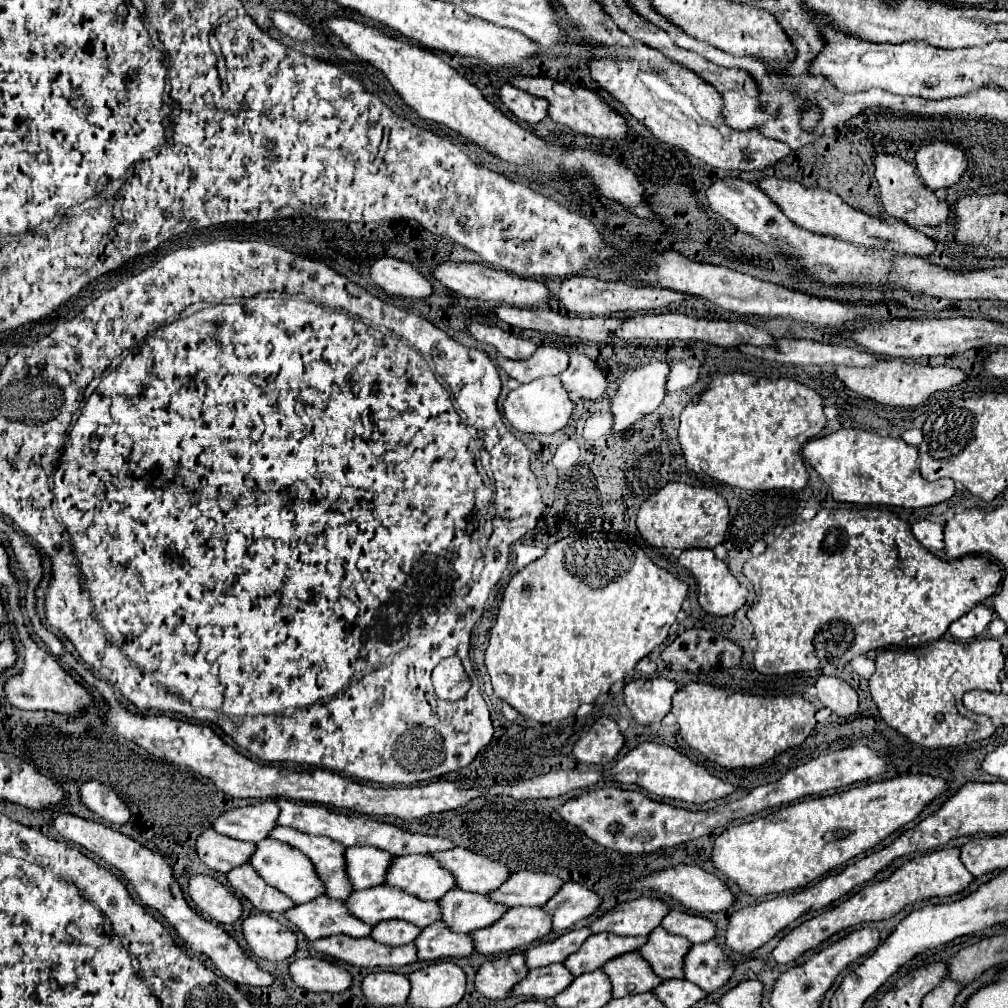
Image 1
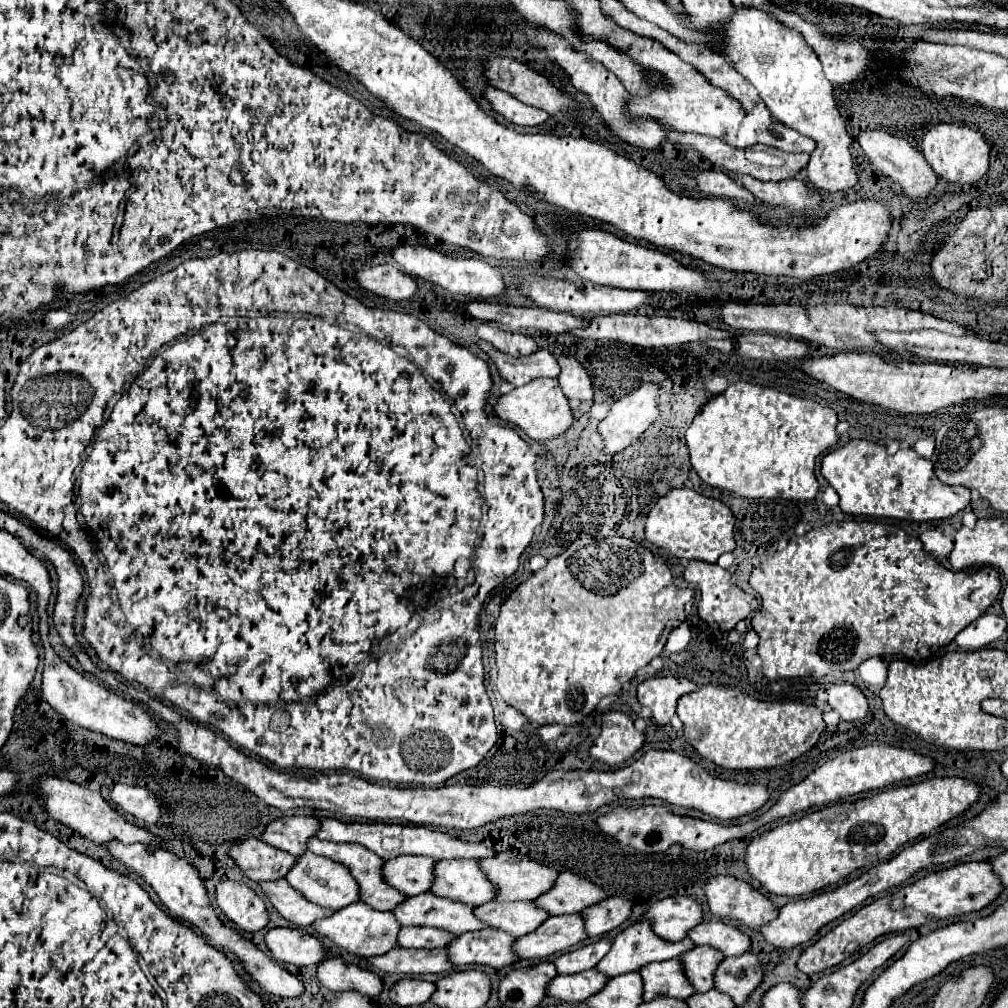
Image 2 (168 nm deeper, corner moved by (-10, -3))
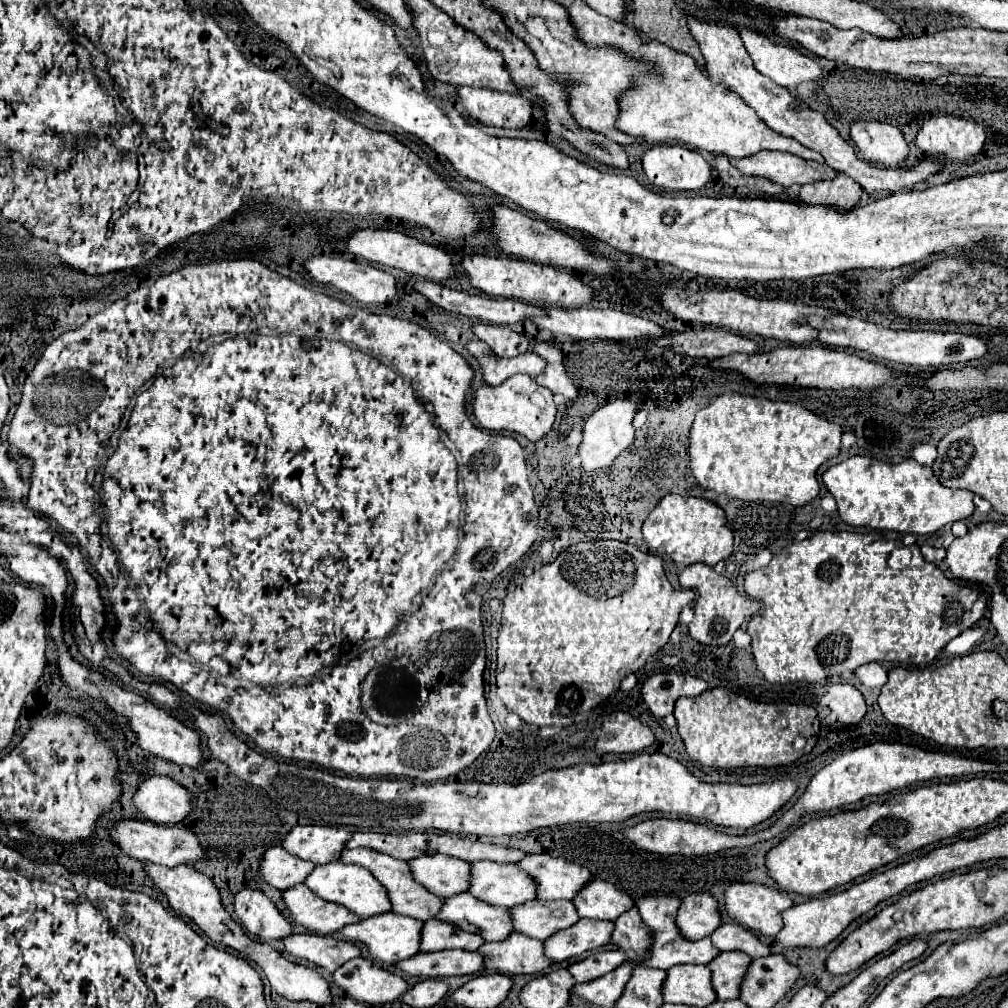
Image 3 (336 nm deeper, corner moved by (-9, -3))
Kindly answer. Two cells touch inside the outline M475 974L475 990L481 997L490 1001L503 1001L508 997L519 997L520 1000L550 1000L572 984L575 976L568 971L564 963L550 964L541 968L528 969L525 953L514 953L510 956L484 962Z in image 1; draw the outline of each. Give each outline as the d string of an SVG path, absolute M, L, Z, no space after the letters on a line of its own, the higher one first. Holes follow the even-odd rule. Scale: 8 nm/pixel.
M514 953L510 956L484 962L475 974L475 990L481 997L490 1001L503 1001L511 997L511 992L529 969L525 963L525 953Z
M564 963L550 964L541 968L529 969L524 980L514 986L511 997L520 1000L550 1000L572 984L575 976L568 971Z

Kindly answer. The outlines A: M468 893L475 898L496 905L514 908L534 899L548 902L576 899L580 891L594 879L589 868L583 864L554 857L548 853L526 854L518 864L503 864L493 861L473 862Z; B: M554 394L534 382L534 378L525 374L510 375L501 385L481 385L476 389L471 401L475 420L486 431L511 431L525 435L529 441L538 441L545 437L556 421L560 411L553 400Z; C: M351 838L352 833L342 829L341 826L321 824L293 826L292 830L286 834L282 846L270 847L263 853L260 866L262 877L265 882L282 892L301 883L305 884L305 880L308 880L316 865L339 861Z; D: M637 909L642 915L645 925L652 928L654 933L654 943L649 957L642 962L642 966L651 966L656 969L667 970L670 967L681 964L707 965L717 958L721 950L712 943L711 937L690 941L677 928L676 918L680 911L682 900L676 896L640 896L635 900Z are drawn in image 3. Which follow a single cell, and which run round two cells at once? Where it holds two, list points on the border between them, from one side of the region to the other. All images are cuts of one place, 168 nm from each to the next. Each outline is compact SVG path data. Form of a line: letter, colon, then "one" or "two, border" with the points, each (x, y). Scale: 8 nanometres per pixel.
A: two, border (517, 864), (537, 883), (536, 898)
B: one
C: two, border (282, 845), (289, 852), (316, 864)
D: one

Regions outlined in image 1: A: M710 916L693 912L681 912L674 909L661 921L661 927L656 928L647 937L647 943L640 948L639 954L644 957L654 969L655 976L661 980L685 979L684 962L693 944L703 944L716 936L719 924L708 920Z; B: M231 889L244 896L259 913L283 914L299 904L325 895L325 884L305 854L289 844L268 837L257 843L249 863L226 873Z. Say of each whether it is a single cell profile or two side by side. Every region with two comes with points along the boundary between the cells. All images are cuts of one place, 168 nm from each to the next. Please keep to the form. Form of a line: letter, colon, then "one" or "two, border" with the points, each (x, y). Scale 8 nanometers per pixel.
A: two, border (661, 927), (670, 933), (681, 935), (692, 944)
B: two, border (249, 862), (265, 881), (282, 891), (296, 904)

